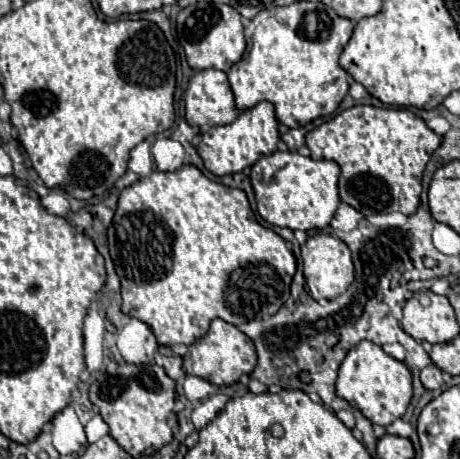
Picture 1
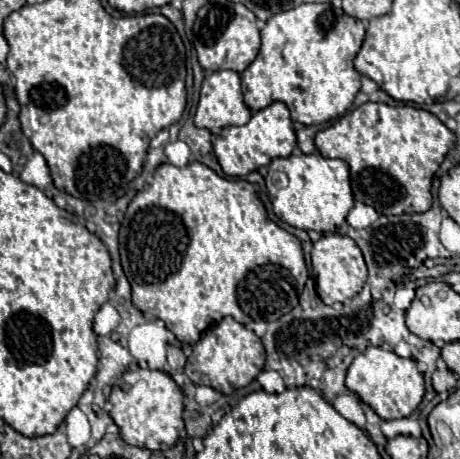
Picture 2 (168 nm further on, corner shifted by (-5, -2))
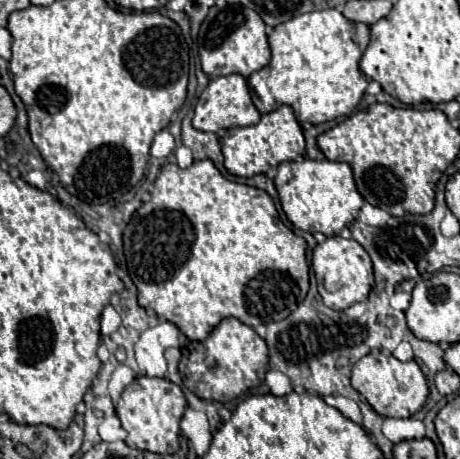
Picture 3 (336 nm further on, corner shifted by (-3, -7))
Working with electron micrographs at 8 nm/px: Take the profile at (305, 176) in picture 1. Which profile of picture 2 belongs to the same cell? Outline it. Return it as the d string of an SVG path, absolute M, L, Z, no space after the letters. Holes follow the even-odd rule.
M314 154L274 158L268 166L268 174L264 180L266 180L266 190L272 202L274 214L282 222L294 228L316 230L316 232L336 232L340 224L346 220L346 214L354 204L348 164L344 160L330 160ZM276 172L284 172L288 176L286 188L276 186L274 182Z

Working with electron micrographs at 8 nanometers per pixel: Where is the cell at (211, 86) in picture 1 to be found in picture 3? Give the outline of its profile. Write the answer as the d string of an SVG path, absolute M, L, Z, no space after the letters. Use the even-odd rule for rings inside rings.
M226 75L226 77L216 77L208 83L208 87L200 93L196 109L194 109L194 119L192 125L198 131L210 131L216 133L218 129L230 129L230 127L246 127L254 125L260 121L260 111L254 107L248 81L242 75Z

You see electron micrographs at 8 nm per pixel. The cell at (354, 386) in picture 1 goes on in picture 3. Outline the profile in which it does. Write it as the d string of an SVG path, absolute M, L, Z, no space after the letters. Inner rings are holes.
M370 351L354 365L352 387L382 417L412 417L416 411L422 409L430 393L426 377L414 359L398 361L394 355L384 355L382 351Z

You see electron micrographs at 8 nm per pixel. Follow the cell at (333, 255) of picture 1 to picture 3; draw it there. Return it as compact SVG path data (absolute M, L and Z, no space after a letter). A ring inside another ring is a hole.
M340 235L328 237L324 243L320 243L314 249L312 269L316 273L318 293L322 295L324 303L336 311L344 311L352 303L366 301L368 293L374 285L372 261L370 261L370 255L366 253L366 249L358 241L344 239Z

